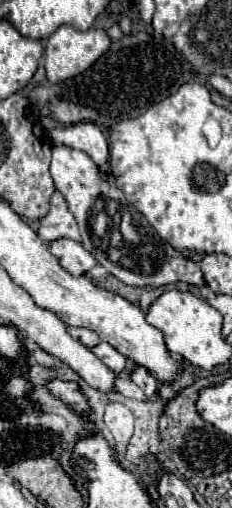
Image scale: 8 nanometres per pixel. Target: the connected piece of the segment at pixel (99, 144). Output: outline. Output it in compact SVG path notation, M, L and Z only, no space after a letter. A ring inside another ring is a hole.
M85 121L79 125L51 129L49 135L51 135L51 141L57 145L67 145L67 147L85 151L97 165L103 165L109 157L109 143L103 131L95 123Z

